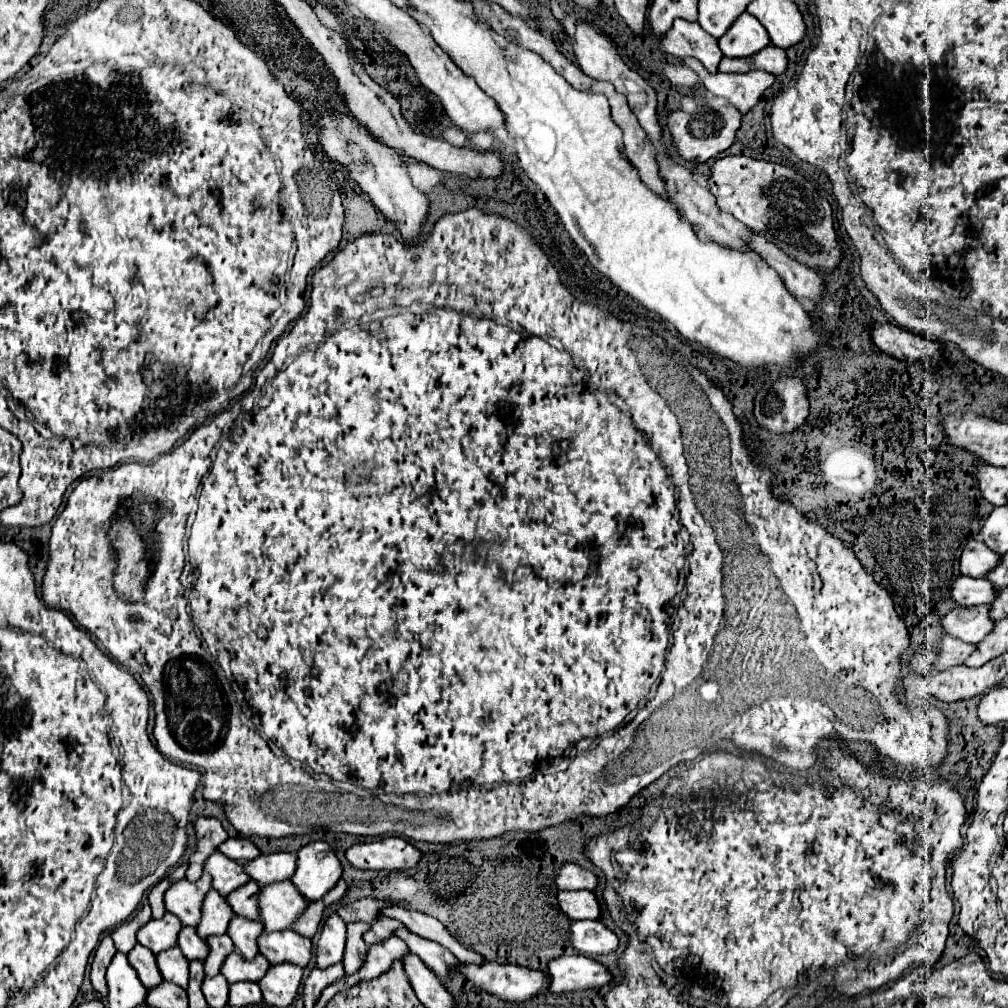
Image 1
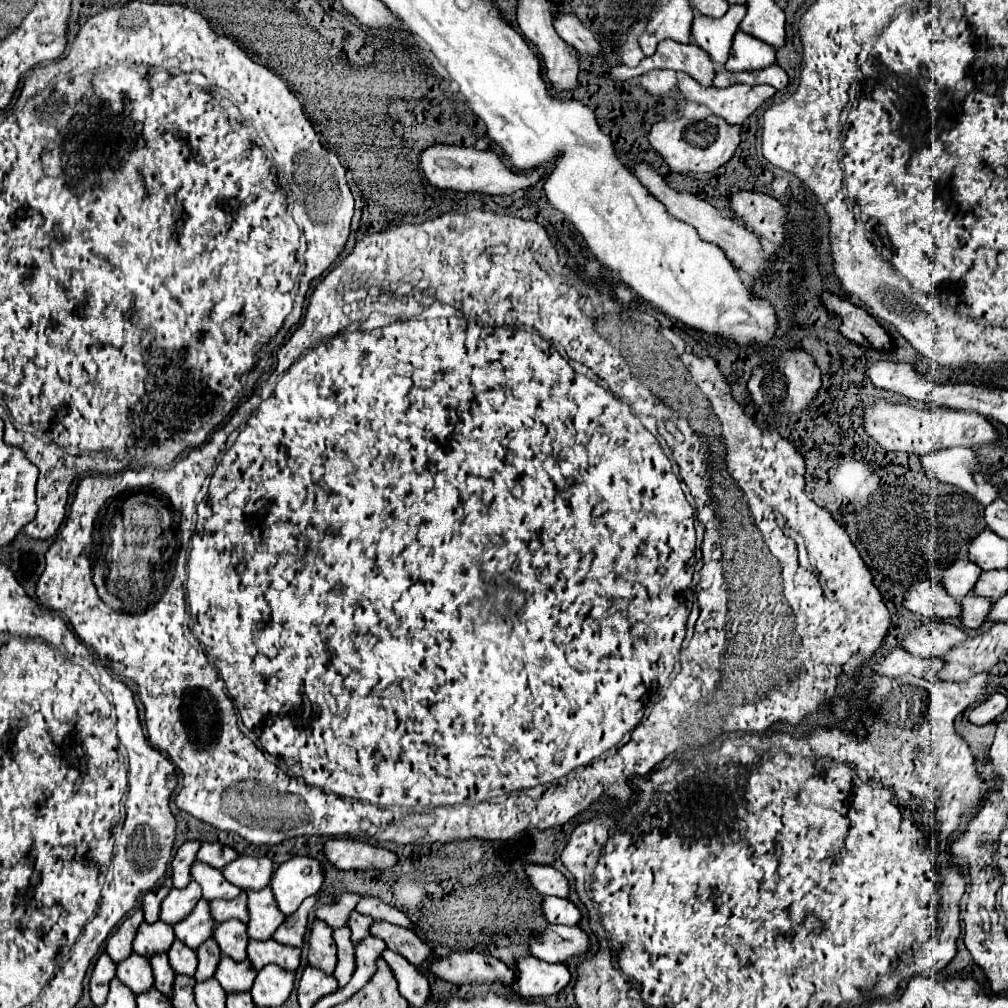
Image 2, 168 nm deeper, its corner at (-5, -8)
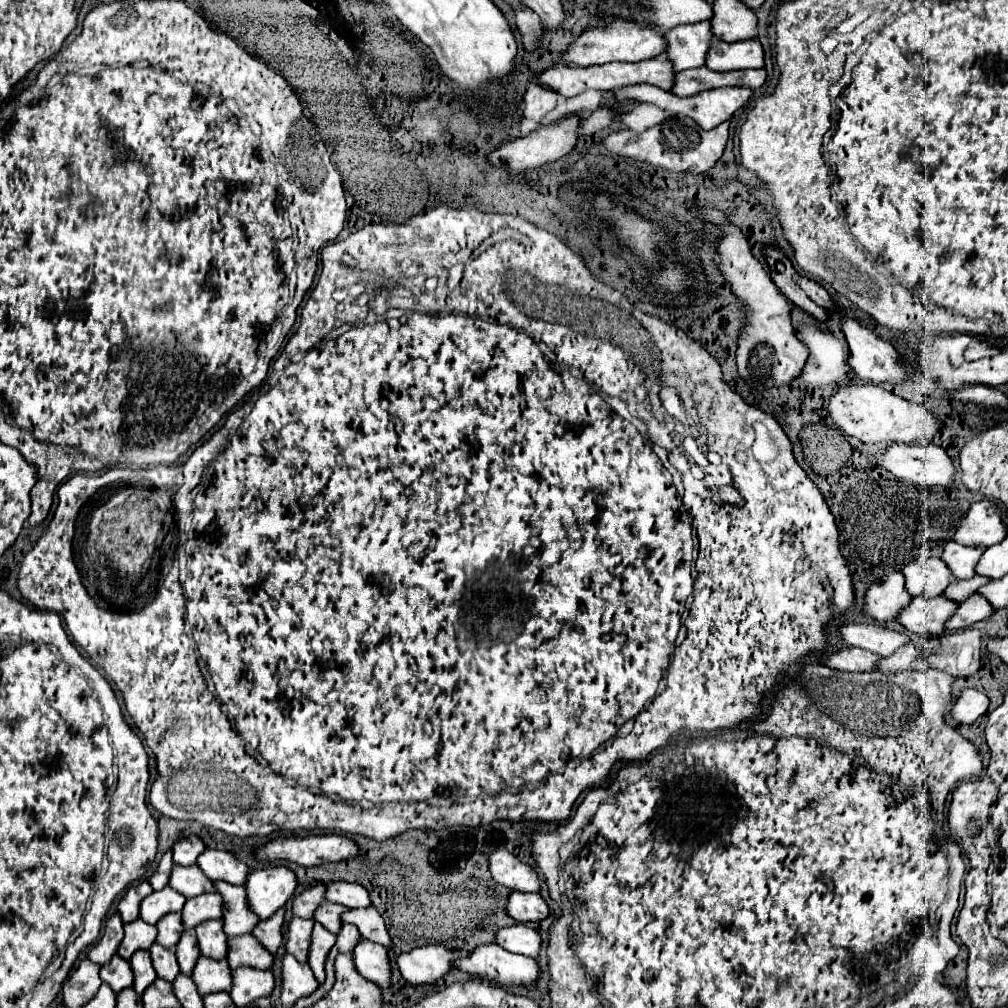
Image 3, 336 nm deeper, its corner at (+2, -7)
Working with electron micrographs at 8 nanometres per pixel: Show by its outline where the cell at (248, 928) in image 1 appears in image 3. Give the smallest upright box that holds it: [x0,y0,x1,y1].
[195,919,227,959]

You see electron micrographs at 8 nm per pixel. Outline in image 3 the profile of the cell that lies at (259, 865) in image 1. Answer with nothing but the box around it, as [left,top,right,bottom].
[197,849,247,885]

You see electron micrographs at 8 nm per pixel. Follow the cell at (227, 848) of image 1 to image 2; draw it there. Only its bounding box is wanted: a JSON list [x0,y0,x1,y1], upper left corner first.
[198,844,240,868]

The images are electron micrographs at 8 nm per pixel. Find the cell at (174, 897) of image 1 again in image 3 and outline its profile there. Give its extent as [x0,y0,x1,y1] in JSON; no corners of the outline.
[139,887,185,925]

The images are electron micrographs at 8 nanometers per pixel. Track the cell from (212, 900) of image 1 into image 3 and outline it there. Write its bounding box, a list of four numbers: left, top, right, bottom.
[155,913,183,949]

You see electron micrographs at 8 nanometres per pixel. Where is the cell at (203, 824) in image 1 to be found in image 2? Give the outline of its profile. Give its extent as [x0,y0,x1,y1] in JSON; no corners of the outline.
[172,840,202,888]

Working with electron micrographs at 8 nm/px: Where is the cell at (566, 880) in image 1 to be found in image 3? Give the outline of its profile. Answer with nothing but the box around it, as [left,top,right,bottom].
[489,849,539,891]

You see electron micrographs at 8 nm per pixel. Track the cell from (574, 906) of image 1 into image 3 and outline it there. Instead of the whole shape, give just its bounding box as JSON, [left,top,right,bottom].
[505,891,549,923]

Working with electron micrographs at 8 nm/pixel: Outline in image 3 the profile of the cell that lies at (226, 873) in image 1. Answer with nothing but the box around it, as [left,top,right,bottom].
[169,865,215,897]

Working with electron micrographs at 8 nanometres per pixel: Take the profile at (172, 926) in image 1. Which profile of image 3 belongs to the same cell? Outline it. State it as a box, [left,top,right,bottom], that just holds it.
[117,919,157,961]

